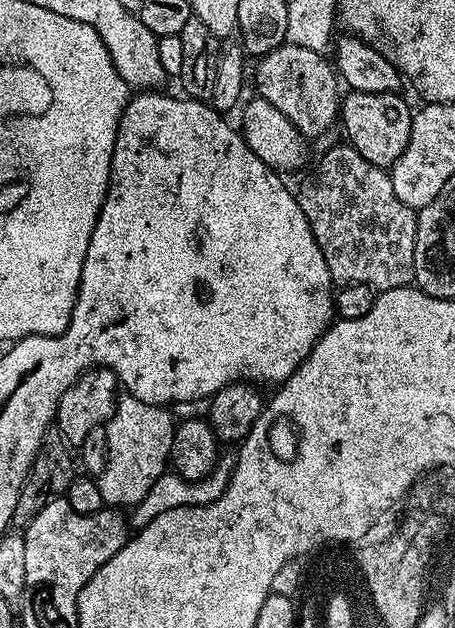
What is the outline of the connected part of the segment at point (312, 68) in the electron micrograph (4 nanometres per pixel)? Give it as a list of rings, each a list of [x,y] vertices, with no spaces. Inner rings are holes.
[[[285,43],[255,62],[255,92],[258,97],[268,100],[278,111],[282,111],[286,119],[297,128],[299,136],[305,139],[322,136],[338,121],[342,104],[341,86],[333,62],[326,58],[324,53]]]

